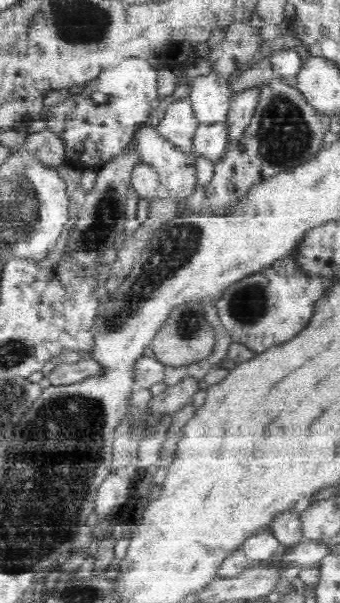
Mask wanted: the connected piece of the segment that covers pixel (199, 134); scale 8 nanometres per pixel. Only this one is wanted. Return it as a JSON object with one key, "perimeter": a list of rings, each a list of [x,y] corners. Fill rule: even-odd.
{"perimeter":[[[226,123],[199,124],[191,138],[191,153],[196,157],[204,157],[216,162],[225,151],[227,138]]]}

